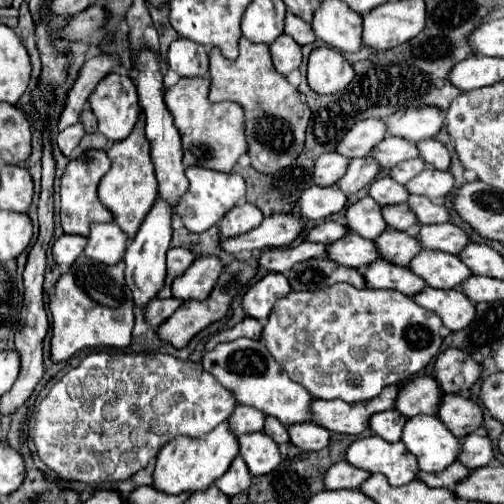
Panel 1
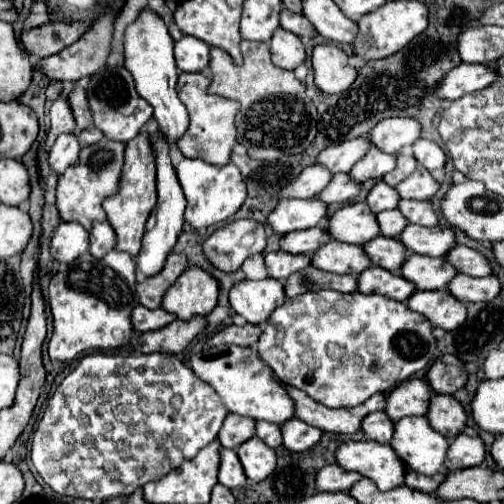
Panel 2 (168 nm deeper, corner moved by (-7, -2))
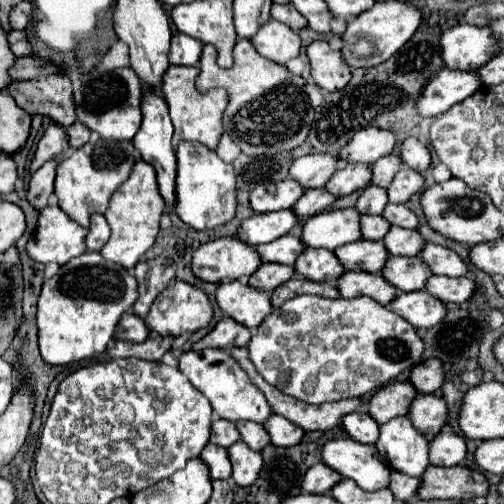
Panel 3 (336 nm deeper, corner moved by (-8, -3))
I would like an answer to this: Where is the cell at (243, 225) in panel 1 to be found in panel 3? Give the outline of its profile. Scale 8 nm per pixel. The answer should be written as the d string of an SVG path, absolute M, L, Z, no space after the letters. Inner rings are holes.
M232 236L202 244L192 254L192 272L202 282L226 282L250 276L260 266L254 246L242 244Z

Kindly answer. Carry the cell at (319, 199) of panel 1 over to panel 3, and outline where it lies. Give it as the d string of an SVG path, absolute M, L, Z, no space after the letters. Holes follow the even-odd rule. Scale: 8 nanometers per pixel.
M290 210L256 214L244 220L234 236L248 246L258 246L258 244L266 244L288 234L294 226L300 226L300 224L302 220L294 216L294 212Z

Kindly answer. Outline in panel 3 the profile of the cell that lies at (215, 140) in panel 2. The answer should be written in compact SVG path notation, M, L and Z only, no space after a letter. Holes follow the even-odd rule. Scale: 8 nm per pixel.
M168 66L168 70L162 76L162 94L170 106L170 118L174 124L172 144L176 146L182 140L194 140L214 150L222 136L222 112L228 104L228 96L224 94L222 88L216 88L206 94L198 92L194 86L196 76L198 68L194 66Z

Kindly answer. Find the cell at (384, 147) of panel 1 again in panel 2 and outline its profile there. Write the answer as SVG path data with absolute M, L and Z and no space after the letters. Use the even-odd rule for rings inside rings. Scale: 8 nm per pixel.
M371 147L359 163L353 165L351 177L357 181L365 179L381 179L387 171L395 169L395 155L387 155L383 151L377 151L377 147Z

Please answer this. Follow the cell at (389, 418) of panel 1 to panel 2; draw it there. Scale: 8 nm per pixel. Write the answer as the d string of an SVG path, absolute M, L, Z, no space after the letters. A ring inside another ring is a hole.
M375 411L375 413L369 413L361 421L361 429L365 431L365 435L369 439L379 441L379 443L389 443L391 435L395 431L395 423L391 419L387 419L385 411Z

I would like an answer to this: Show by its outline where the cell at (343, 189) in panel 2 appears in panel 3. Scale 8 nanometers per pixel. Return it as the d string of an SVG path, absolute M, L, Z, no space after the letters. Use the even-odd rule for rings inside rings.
M316 188L316 190L306 190L304 196L292 206L292 212L300 218L310 218L314 214L324 212L336 198L326 190L326 188Z

